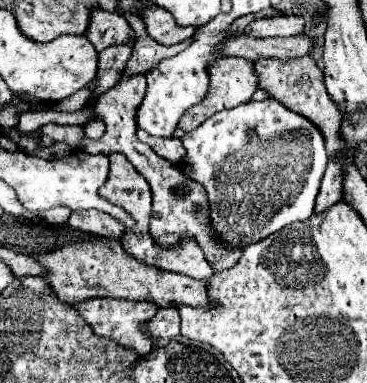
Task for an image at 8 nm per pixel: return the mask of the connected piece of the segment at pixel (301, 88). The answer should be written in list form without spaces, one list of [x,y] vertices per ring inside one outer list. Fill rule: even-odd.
[[[311,56],[295,58],[289,62],[259,60],[259,62],[255,62],[255,74],[259,76],[261,90],[265,90],[271,98],[281,100],[281,104],[285,108],[291,108],[293,112],[311,120],[319,128],[319,132],[323,132],[325,148],[327,148],[329,156],[339,152],[339,132],[341,132],[343,114],[339,112],[339,108],[335,108],[335,102],[329,98],[325,84],[323,84],[323,72],[321,72],[321,68],[317,68],[315,60]]]

